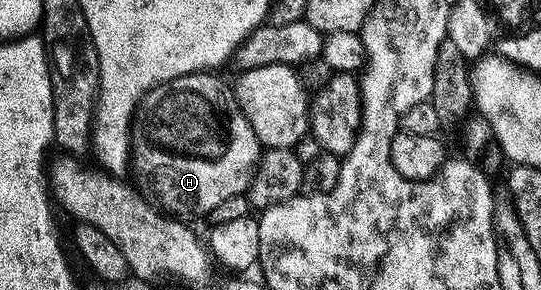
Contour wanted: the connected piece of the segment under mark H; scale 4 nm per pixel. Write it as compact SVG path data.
M212 72L188 73L186 77L176 77L167 83L157 85L151 91L147 91L144 97L138 101L133 112L131 124L129 126L128 144L131 146L131 165L133 161L133 177L136 188L146 201L152 203L162 214L173 219L190 219L189 217L204 218L219 203L226 202L231 196L244 194L249 187L249 180L253 178L253 171L257 168L258 160L263 152L263 146L258 141L255 131L251 131L251 123L243 115L243 111L237 106L236 99L233 98L233 90L228 84L224 85Z

